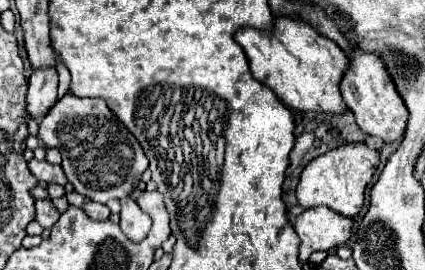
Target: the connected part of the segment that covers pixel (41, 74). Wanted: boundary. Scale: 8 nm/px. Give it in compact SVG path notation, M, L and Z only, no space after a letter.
M43 68L35 70L29 78L29 90L27 90L27 112L33 120L45 116L53 104L57 102L57 70L55 68Z

